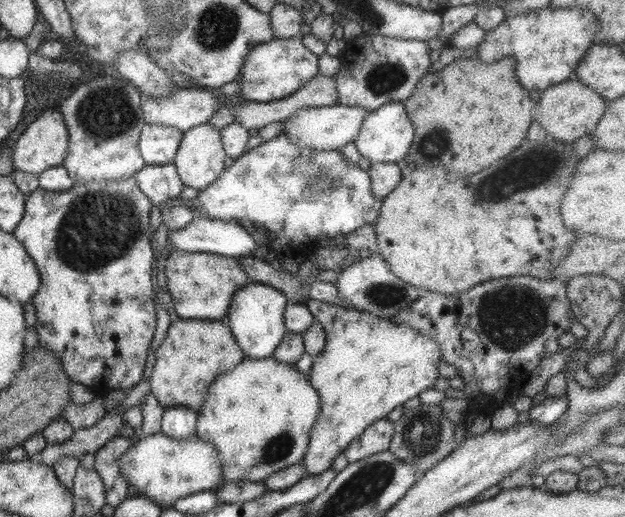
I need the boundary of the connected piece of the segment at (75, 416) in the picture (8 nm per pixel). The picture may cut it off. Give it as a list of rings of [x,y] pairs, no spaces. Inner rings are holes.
[[[97,396],[90,404],[76,404],[70,401],[63,406],[60,418],[66,419],[72,425],[74,431],[88,429],[107,415],[106,407],[102,404],[104,398]]]

